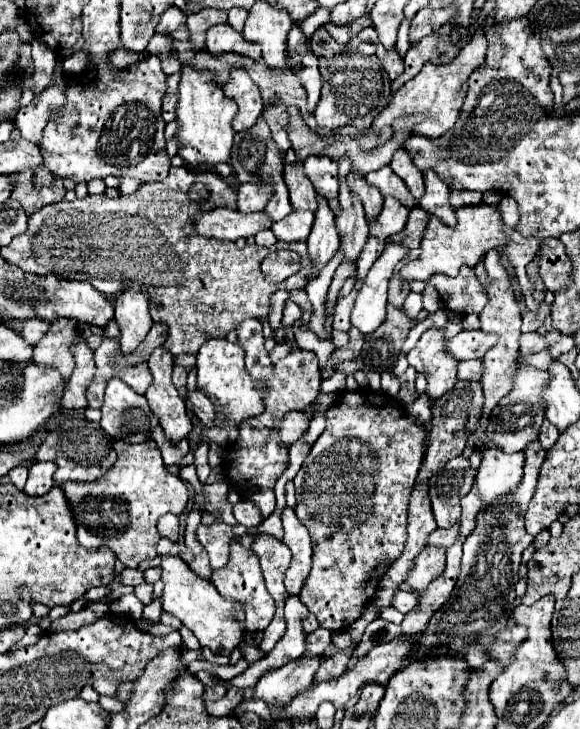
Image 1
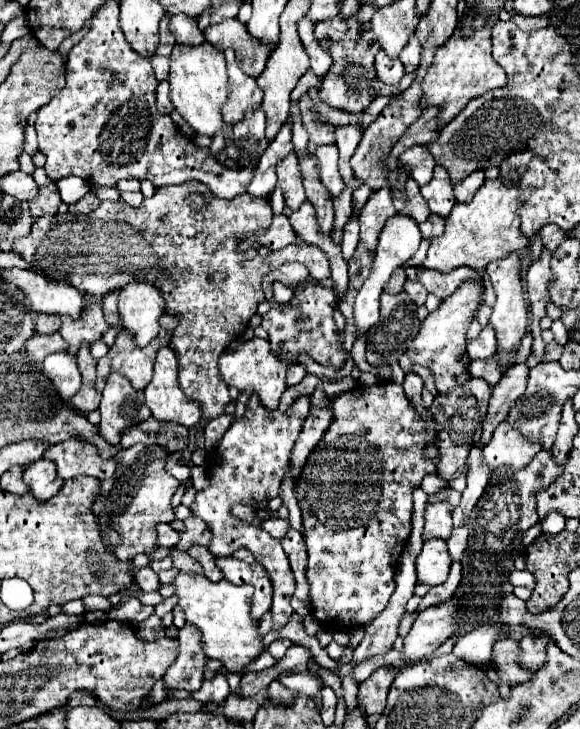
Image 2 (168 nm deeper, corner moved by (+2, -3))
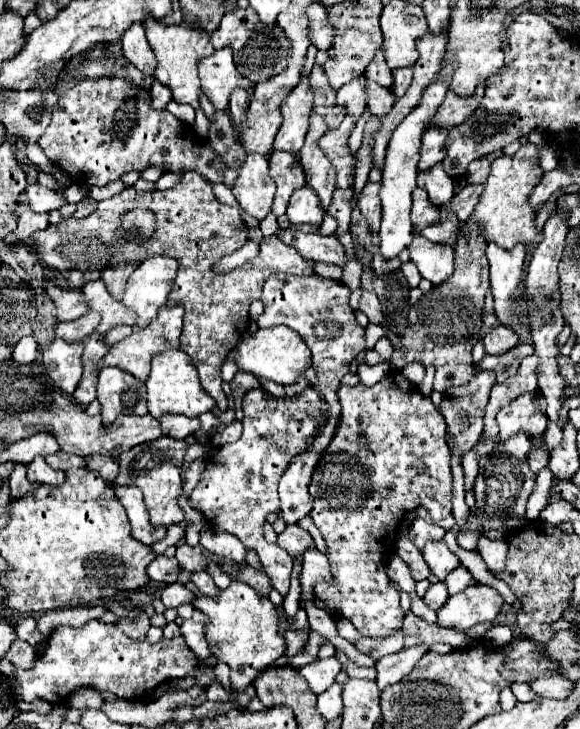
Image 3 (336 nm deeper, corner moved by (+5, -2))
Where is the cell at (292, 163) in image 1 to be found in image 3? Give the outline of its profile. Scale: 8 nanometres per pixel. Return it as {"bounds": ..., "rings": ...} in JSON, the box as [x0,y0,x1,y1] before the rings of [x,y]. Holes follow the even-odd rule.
{"bounds":[269,151,305,217],"rings":[[[273,151],[269,155],[269,175],[277,183],[277,193],[271,211],[281,217],[287,209],[291,193],[305,185],[305,175],[297,157],[287,151]]]}

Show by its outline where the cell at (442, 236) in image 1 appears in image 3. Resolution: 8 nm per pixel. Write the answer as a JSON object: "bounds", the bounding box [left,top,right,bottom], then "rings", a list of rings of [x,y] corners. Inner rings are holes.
{"bounds":[461,143,545,249],"rings":[[[525,143],[515,155],[503,155],[495,159],[491,165],[491,175],[485,183],[485,191],[481,195],[481,201],[471,213],[471,217],[461,225],[461,231],[467,233],[473,223],[483,225],[485,221],[485,241],[495,241],[499,243],[499,247],[511,249],[517,243],[523,243],[523,245],[541,243],[543,231],[537,229],[535,209],[529,207],[529,195],[545,173],[539,165],[539,155],[541,155],[539,145]]]}

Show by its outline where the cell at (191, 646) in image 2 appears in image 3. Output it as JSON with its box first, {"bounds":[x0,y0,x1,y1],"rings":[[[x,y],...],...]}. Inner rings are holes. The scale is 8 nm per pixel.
{"bounds":[181,611,211,663],"rings":[[[193,611],[193,617],[183,621],[181,625],[181,633],[187,641],[187,645],[193,649],[193,653],[199,657],[199,661],[203,663],[211,653],[207,647],[207,637],[205,637],[205,625],[209,623],[207,615],[203,615],[201,611]]]}

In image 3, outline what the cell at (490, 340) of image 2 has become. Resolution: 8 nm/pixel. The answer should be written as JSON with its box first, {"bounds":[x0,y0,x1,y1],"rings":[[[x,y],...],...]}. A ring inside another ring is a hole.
{"bounds":[483,325,519,355],"rings":[[[497,325],[493,327],[485,339],[483,339],[483,345],[485,345],[485,351],[489,355],[503,355],[507,353],[509,349],[513,349],[515,345],[519,345],[519,337],[515,331],[511,331],[509,327],[505,325]]]}

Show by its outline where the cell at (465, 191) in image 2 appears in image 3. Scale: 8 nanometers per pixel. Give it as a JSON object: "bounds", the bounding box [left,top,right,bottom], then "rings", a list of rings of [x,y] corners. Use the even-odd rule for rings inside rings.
{"bounds":[467,151,501,183],"rings":[[[495,151],[495,153],[489,153],[481,159],[475,159],[471,165],[469,165],[469,175],[467,175],[467,183],[485,183],[487,177],[489,177],[489,171],[491,171],[491,163],[495,157],[499,157],[501,153]]]}

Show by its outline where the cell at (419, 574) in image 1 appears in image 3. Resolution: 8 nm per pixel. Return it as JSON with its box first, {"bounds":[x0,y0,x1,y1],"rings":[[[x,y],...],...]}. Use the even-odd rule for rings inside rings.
{"bounds":[423,541,459,581],"rings":[[[445,541],[427,543],[427,547],[423,549],[423,557],[431,567],[433,575],[437,575],[441,581],[459,565],[459,559],[449,551]]]}

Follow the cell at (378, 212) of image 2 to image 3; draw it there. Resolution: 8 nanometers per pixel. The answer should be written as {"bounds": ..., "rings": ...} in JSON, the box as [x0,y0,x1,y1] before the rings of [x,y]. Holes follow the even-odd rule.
{"bounds":[357,183,381,233],"rings":[[[367,183],[357,199],[357,205],[363,217],[369,221],[371,231],[377,233],[381,225],[381,201],[379,201],[379,187],[381,183]]]}

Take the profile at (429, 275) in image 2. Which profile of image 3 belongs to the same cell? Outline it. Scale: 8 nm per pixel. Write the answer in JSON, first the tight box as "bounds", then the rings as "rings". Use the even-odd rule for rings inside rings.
{"bounds":[409,233,453,285],"rings":[[[419,233],[413,235],[413,243],[409,245],[411,261],[415,261],[423,279],[433,285],[443,283],[453,273],[453,247],[443,243],[431,243]]]}

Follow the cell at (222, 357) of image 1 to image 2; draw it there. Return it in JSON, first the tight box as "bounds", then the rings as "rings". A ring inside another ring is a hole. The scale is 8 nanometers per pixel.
{"bounds":[218,338,286,410],"rings":[[[252,338],[250,342],[244,342],[236,350],[226,350],[218,360],[218,374],[226,382],[226,386],[238,388],[238,392],[250,392],[260,398],[260,404],[266,410],[276,410],[278,400],[282,392],[286,390],[286,362],[276,358],[270,350],[268,340]]]}

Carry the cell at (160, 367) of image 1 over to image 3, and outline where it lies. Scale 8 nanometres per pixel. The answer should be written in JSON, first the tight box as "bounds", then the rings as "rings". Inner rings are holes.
{"bounds":[145,351,215,417],"rings":[[[167,351],[167,353],[157,355],[151,363],[151,375],[145,385],[147,385],[147,405],[153,417],[161,417],[165,413],[197,417],[215,407],[215,399],[209,397],[199,383],[197,367],[183,351]]]}

